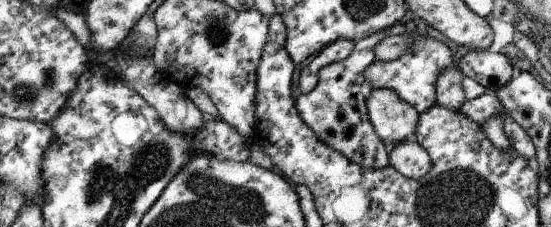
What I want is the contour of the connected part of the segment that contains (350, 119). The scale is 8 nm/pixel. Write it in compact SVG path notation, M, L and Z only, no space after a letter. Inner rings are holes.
M380 31L354 43L352 54L342 62L328 64L320 71L320 82L314 91L301 94L296 100L296 112L304 119L308 128L316 133L318 140L347 156L350 162L370 169L384 169L389 165L389 153L384 142L376 136L366 106L367 83L364 74L367 66L377 61L376 44L390 35Z

